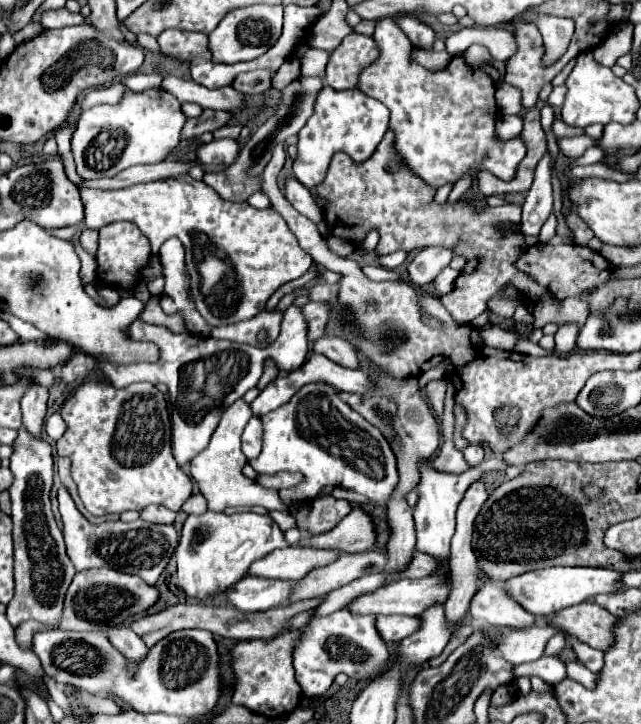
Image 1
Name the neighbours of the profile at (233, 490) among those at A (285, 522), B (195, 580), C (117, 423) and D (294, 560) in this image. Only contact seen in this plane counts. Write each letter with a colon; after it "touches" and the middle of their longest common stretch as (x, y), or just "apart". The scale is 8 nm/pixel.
A: touches (278, 509)
B: touches (215, 510)
C: touches (194, 482)
D: apart

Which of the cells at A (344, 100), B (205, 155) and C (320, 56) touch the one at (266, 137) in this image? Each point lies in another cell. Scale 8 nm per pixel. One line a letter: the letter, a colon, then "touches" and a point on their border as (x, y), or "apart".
A: touches (312, 111)
B: touches (236, 159)
C: touches (312, 77)

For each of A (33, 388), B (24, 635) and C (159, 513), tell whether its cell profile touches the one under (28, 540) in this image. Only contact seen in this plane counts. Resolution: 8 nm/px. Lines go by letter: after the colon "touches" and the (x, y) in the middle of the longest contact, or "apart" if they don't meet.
A: touches (30, 432)
B: touches (34, 620)
C: apart

